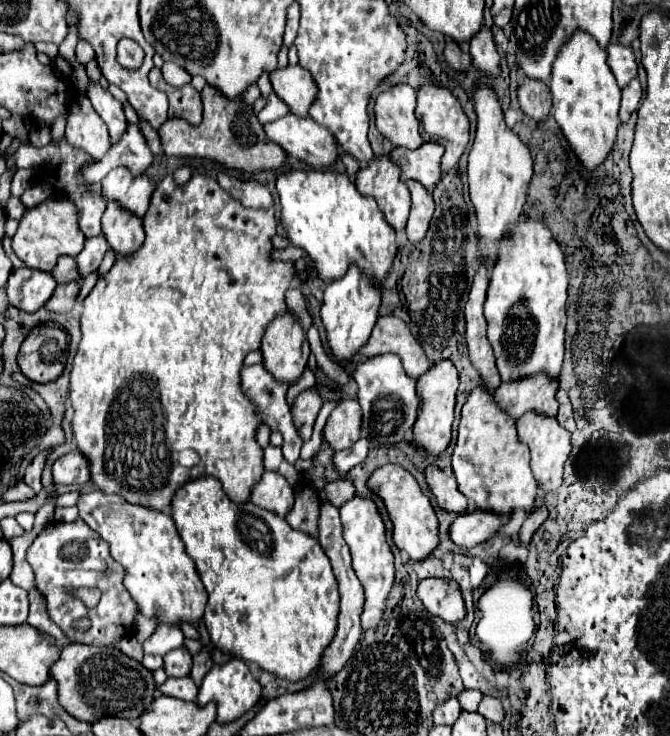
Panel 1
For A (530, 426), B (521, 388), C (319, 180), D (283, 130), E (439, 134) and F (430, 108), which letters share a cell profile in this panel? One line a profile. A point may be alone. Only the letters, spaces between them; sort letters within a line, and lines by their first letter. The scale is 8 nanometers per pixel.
A
B
C
D
E F

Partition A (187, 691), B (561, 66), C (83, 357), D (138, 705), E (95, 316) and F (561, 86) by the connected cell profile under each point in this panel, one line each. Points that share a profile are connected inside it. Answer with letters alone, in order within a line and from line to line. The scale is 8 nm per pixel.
A
B F
C E
D

